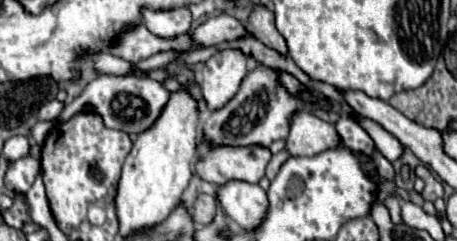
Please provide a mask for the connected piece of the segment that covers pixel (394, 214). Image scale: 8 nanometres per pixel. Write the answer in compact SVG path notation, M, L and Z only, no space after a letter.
M389 196L388 198L382 201L390 212L392 222L397 225L403 223L400 214L400 204L398 203L399 200L402 199L398 196Z

